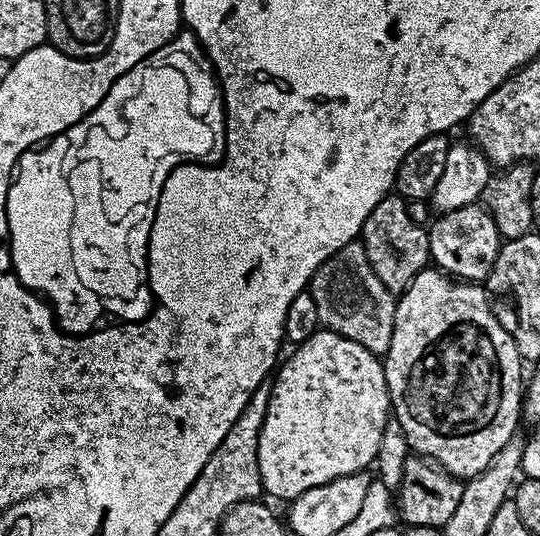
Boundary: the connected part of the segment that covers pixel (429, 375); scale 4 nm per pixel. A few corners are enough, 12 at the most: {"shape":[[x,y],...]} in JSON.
{"shape":[[421,270],[382,358],[409,447],[474,478],[522,422],[479,285]]}

